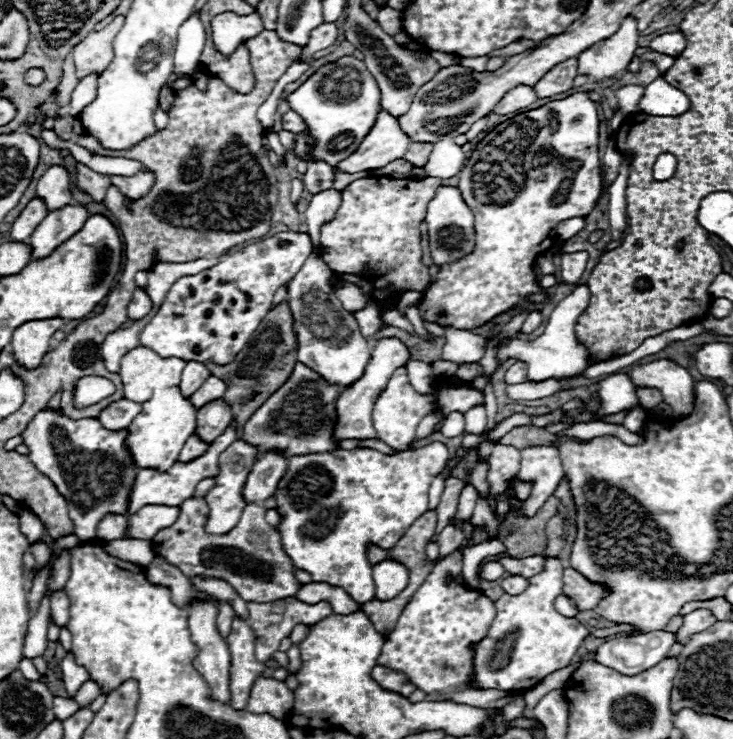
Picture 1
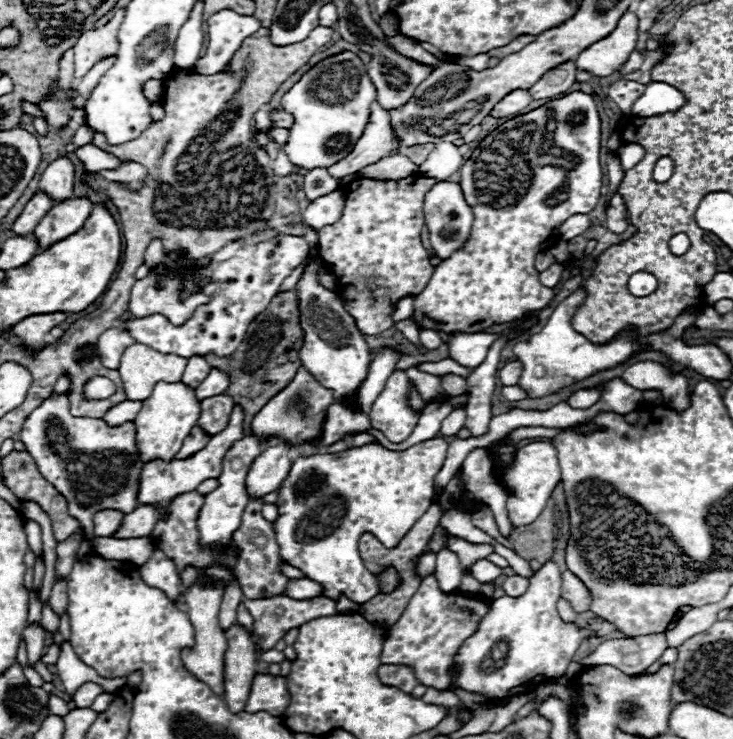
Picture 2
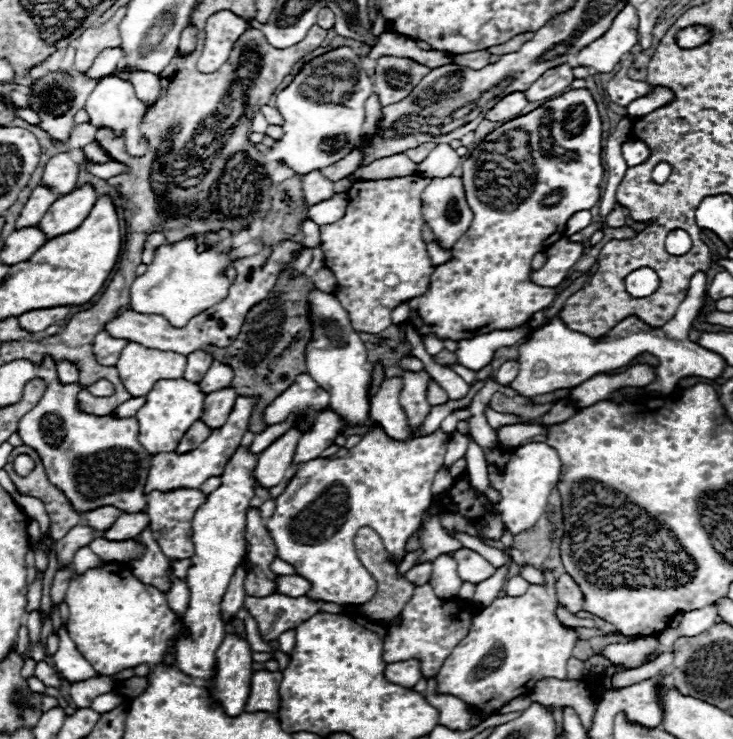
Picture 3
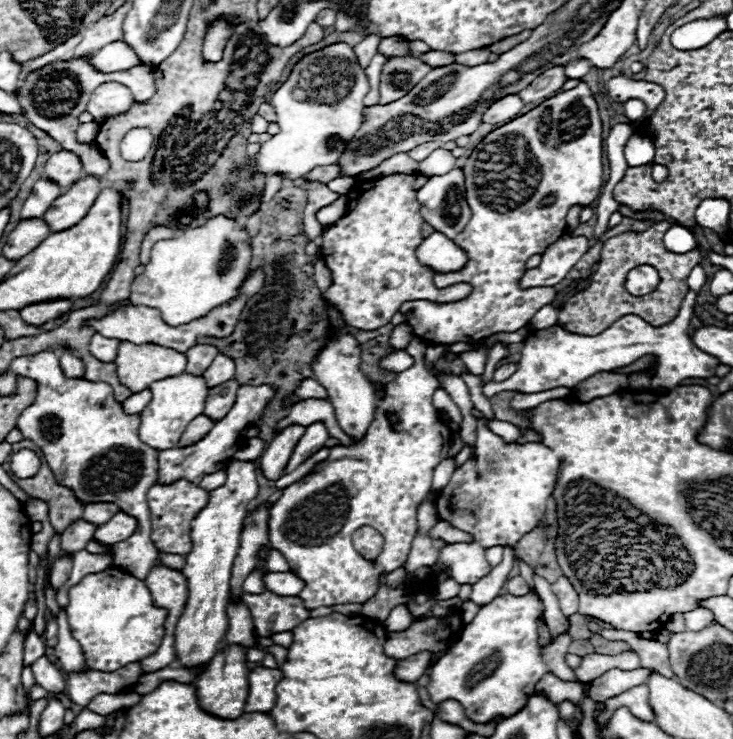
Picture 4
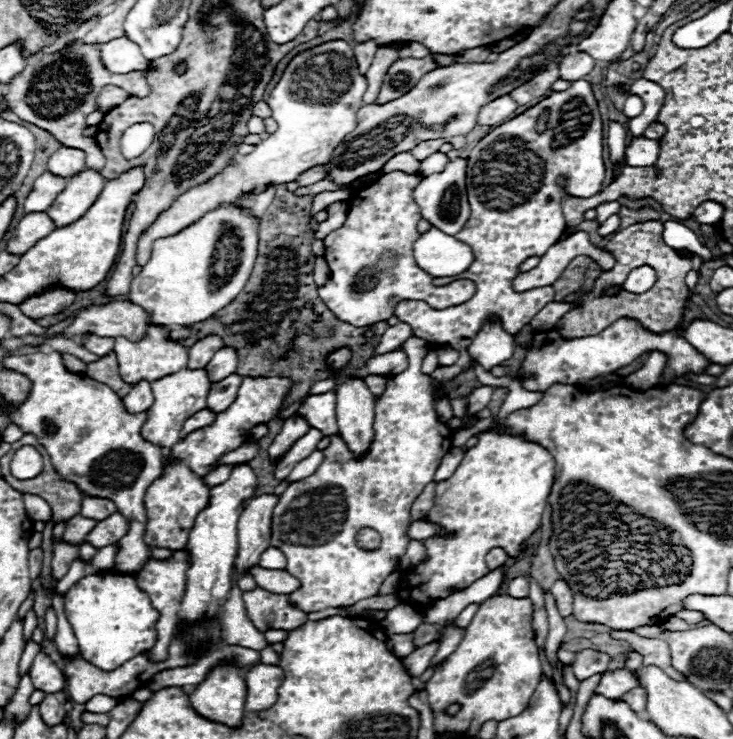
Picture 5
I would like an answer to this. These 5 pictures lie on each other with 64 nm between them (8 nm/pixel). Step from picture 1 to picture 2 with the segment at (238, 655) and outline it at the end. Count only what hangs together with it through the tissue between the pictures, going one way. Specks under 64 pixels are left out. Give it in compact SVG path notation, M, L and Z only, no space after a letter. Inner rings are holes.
M234 624L226 630L228 650L226 650L226 674L224 674L224 702L230 712L238 714L244 710L248 692L256 674L256 648L248 630Z

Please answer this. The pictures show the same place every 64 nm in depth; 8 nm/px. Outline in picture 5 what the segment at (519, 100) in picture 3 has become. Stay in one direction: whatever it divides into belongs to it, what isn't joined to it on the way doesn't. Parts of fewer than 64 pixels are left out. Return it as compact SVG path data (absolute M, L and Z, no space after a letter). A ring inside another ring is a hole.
M500 96L498 100L492 100L490 104L486 104L480 110L478 124L486 124L486 126L502 124L502 122L506 122L514 114L516 108L518 108L518 104L510 96Z

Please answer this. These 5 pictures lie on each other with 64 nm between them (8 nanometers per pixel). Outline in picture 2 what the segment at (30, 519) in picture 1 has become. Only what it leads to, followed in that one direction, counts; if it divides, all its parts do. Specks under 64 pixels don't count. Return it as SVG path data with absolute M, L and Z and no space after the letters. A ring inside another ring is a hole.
M24 518L24 532L28 536L28 544L37 557L43 557L42 528L38 522Z

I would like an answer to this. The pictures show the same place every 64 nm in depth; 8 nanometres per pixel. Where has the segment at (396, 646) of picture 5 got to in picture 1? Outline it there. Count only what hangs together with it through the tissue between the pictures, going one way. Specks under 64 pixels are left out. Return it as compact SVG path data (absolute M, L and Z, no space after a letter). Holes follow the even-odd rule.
M454 550L434 566L426 582L406 604L406 610L402 610L394 632L386 638L378 666L404 672L430 700L450 700L476 708L502 708L514 698L524 696L524 692L496 692L470 686L474 672L474 650L470 646L486 636L494 620L494 602L464 582L462 560L462 552ZM448 576L452 576L450 584L446 584Z

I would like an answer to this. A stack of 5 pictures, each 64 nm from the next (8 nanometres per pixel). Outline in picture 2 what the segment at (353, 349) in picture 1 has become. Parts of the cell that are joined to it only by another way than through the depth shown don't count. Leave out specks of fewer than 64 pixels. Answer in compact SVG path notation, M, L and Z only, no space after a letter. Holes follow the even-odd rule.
M310 256L296 284L300 326L304 330L300 360L302 360L302 366L308 368L308 372L314 374L314 378L322 386L334 390L334 400L342 400L342 398L354 396L360 382L366 378L368 366L372 362L372 352L364 336L356 328L354 318L344 310L336 292L322 288L322 284L316 280L320 270L322 270L322 262L318 262L316 256Z

